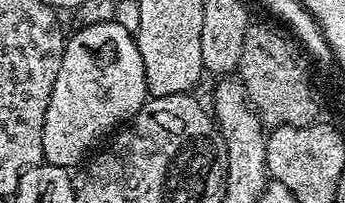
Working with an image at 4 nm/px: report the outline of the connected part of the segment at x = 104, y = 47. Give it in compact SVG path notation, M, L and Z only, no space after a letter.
M101 23L75 30L74 36L66 39L66 51L60 61L60 73L56 73L56 85L48 101L48 113L44 117L44 145L42 157L54 167L74 169L87 158L90 146L101 135L109 133L113 127L121 128L129 124L143 103L148 99L144 61L140 57L137 38L120 24Z

